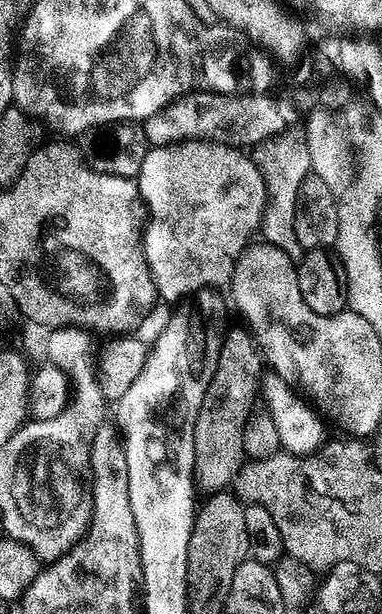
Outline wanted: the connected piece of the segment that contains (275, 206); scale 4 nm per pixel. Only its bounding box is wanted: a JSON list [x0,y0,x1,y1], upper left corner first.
[250,135,311,261]

